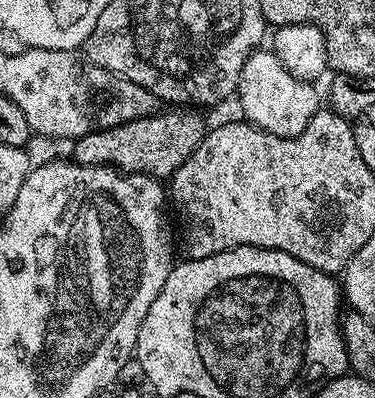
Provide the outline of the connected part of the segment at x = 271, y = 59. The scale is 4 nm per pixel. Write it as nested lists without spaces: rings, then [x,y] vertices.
[[[260,48],[245,60],[245,68],[241,68],[237,99],[243,109],[242,117],[251,125],[273,136],[295,138],[305,132],[309,120],[313,120],[321,108],[315,88],[310,82],[297,80],[270,49]]]

